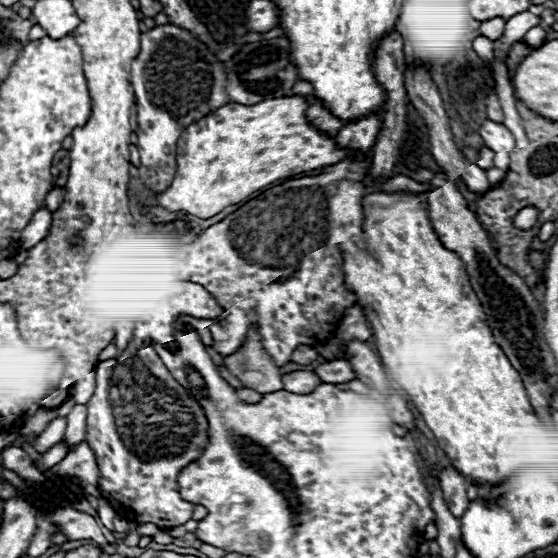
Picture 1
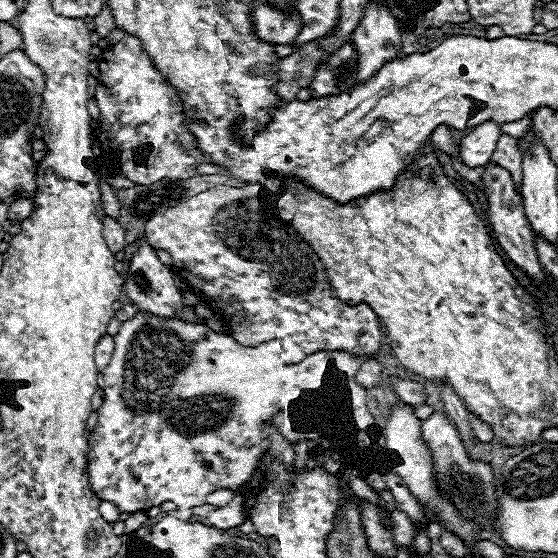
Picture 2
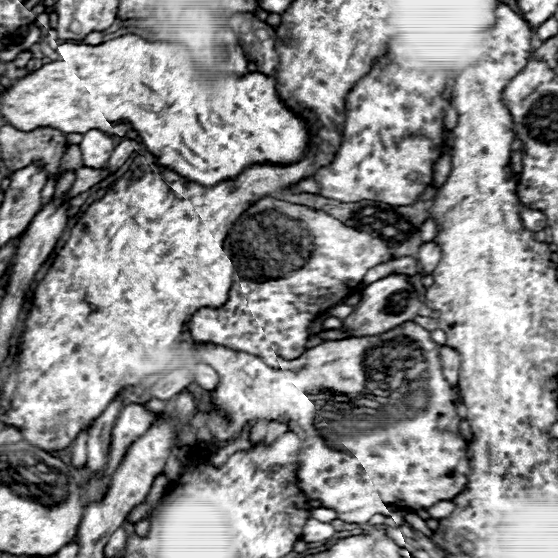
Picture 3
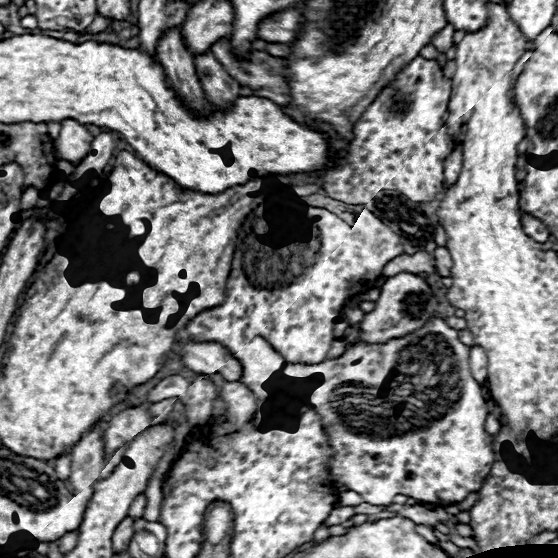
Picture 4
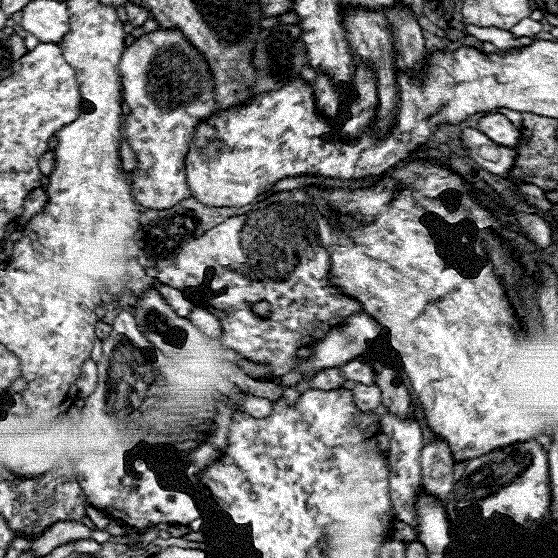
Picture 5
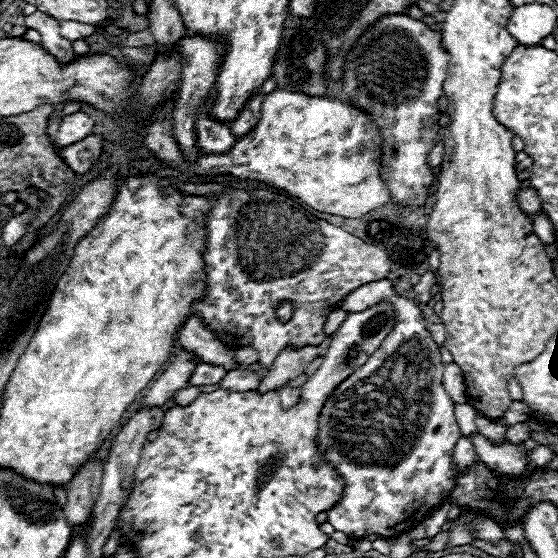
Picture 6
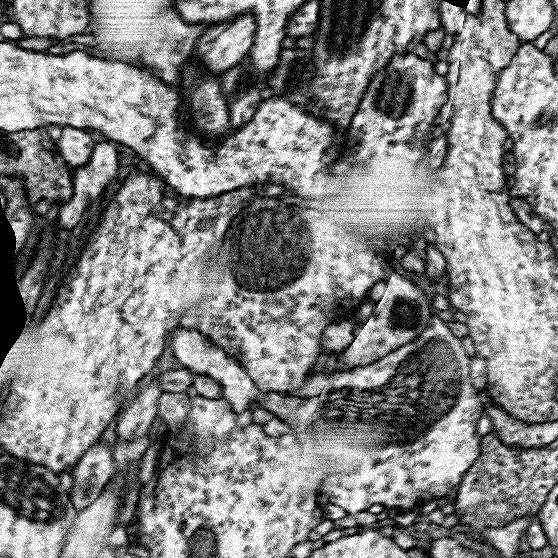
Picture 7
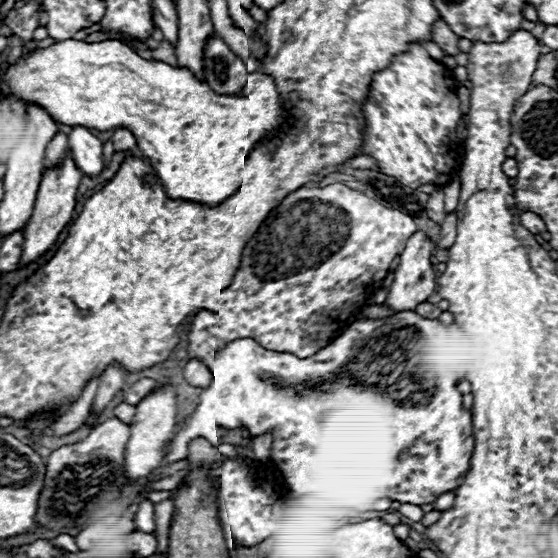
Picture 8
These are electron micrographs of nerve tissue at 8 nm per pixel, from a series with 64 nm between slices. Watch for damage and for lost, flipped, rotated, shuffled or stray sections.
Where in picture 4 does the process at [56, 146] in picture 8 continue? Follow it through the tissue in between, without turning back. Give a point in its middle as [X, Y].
[30, 199]

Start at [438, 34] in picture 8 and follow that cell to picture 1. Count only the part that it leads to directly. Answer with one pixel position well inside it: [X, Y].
[148, 7]

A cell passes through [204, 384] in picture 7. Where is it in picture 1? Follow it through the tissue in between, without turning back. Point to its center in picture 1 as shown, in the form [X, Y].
[299, 382]

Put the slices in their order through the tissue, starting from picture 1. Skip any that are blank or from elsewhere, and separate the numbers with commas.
1, 6, 5, 7, 4, 3, 2, 8

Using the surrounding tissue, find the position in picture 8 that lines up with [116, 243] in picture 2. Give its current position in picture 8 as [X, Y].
[441, 247]

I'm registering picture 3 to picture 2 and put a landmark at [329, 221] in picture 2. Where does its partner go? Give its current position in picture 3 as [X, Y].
[215, 201]

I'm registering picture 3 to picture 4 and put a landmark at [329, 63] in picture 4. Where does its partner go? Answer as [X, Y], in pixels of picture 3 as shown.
[314, 27]

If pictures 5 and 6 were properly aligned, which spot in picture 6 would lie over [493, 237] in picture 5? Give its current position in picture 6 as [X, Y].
[58, 239]

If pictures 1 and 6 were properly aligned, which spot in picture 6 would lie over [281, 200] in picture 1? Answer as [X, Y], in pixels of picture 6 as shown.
[275, 210]

